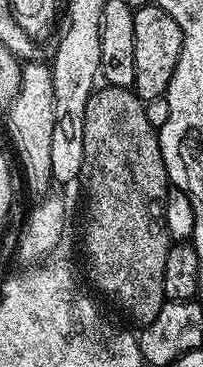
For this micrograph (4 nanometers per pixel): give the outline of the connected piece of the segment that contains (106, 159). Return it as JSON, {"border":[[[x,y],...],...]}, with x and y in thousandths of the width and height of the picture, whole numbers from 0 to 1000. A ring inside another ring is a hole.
{"border":[[[498,232],[433,267],[429,300],[414,302],[414,493],[424,490],[424,646],[404,665],[424,673],[424,730],[443,738],[443,763],[542,817],[567,817],[601,837],[601,850],[640,872],[665,872],[680,888],[744,883],[788,856],[803,828],[818,826],[808,801],[808,714],[828,714],[828,681],[842,670],[837,629],[808,605],[808,561],[818,531],[847,518],[833,480],[818,477],[808,431],[788,420],[788,387],[778,384],[778,349],[739,330],[719,308],[724,286],[700,275],[675,251],[601,237]]]}

